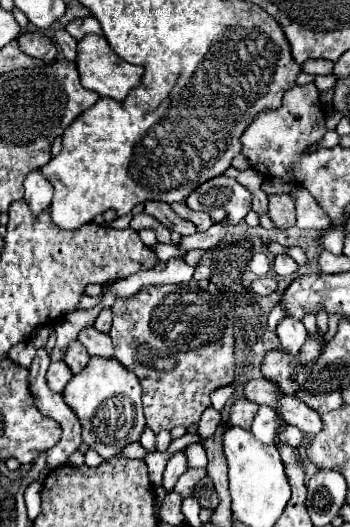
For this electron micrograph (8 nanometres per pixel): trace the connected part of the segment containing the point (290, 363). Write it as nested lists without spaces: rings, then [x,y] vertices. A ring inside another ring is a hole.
[[[318,330],[316,334],[308,334],[308,344],[300,350],[300,356],[288,356],[284,348],[272,350],[262,360],[262,374],[266,380],[274,382],[282,394],[296,396],[300,386],[304,386],[308,378],[308,368],[318,360],[320,352],[326,346],[326,334]]]

